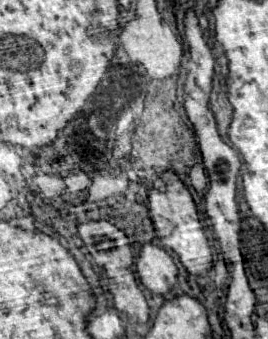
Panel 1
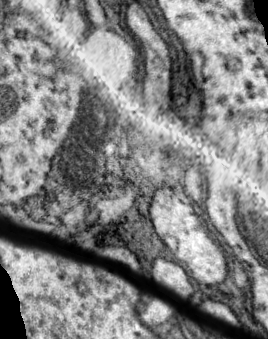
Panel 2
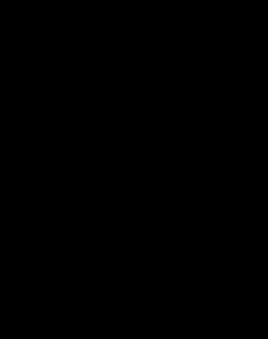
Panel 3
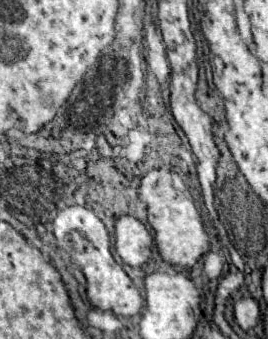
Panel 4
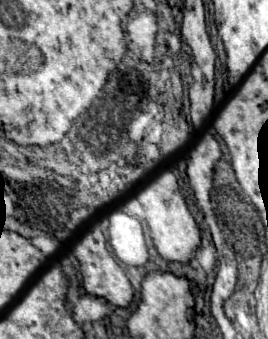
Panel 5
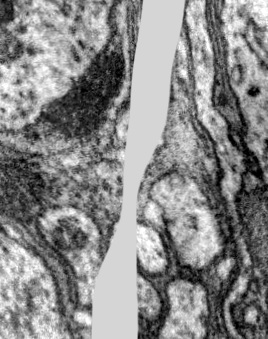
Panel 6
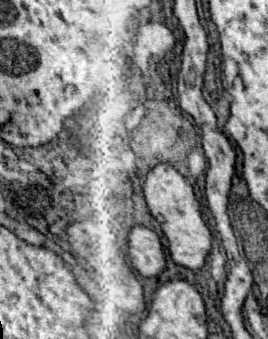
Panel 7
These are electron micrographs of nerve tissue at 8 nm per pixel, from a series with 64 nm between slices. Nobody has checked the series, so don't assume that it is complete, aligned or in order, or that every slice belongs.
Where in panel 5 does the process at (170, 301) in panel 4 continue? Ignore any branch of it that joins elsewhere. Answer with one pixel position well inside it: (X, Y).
(167, 318)

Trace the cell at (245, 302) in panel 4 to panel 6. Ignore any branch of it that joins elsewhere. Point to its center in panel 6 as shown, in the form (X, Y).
(250, 316)

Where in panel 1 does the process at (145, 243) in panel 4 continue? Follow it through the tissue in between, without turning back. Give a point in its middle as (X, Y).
(158, 272)

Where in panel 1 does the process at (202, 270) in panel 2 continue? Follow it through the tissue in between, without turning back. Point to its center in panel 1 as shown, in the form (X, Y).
(175, 203)

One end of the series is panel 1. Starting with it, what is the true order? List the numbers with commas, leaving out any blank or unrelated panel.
1, 2, 7, 5, 6, 4

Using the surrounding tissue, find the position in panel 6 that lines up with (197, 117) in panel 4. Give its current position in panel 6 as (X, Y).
(215, 120)

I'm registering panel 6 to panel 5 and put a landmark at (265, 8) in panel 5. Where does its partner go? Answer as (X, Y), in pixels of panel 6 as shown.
(266, 3)

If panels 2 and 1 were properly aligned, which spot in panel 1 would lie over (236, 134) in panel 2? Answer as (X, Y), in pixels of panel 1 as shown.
(256, 153)

